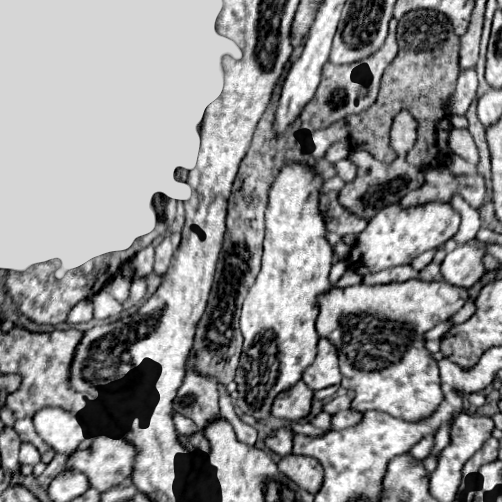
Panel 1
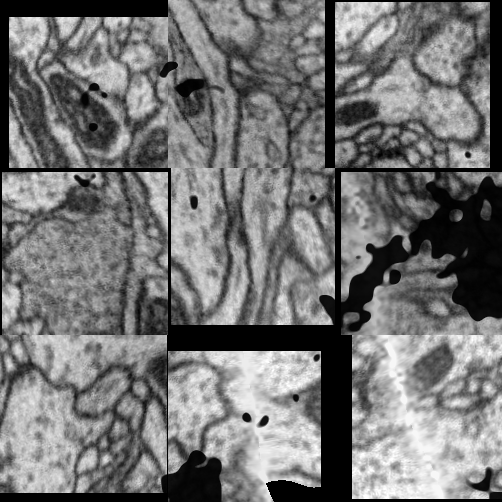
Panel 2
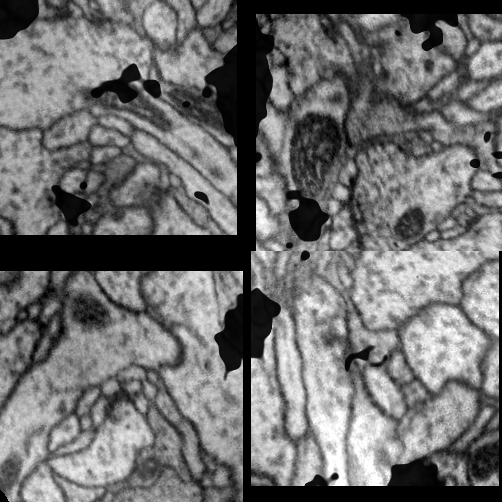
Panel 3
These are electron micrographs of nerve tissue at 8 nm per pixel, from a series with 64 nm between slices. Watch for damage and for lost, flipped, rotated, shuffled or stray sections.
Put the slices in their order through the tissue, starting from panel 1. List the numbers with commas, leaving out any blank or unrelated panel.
1, 3, 2

